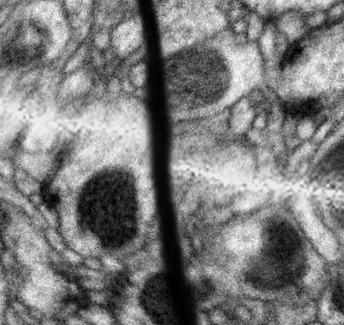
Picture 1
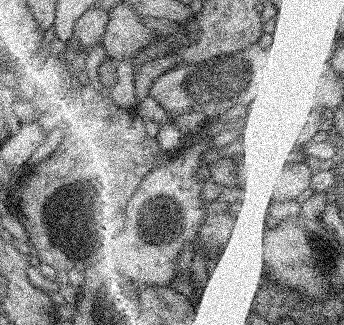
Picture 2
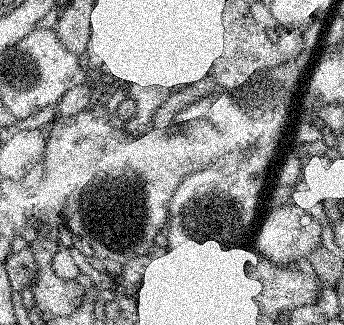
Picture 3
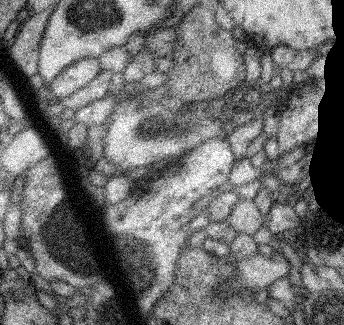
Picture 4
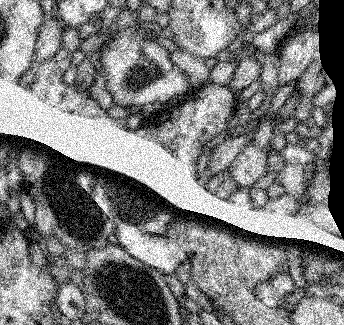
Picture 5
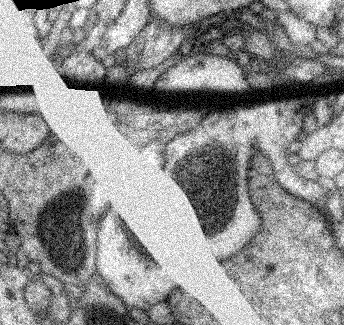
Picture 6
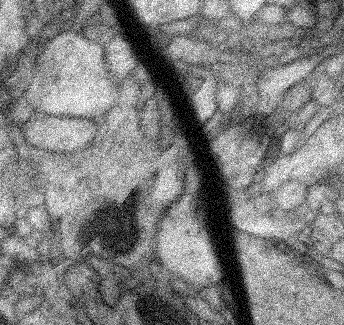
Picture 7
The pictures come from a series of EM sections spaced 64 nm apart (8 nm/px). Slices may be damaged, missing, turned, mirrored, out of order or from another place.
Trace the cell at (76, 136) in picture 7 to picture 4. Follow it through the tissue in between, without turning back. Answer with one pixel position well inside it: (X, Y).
(32, 146)

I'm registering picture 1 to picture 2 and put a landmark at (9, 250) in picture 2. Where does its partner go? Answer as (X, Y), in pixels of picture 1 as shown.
(34, 238)

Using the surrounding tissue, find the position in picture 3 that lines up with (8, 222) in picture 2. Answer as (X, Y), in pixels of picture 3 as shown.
(26, 226)

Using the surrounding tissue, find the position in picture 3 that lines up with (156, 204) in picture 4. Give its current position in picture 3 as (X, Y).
(259, 162)

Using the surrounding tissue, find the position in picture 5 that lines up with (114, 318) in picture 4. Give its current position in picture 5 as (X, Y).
(108, 280)

